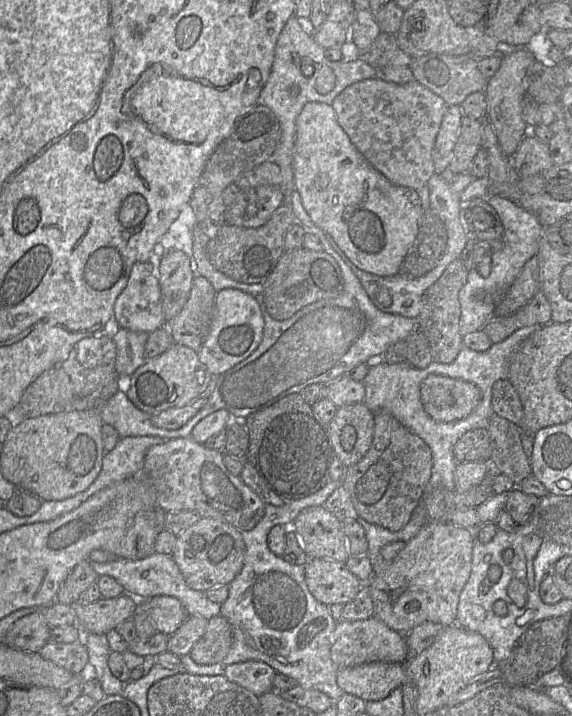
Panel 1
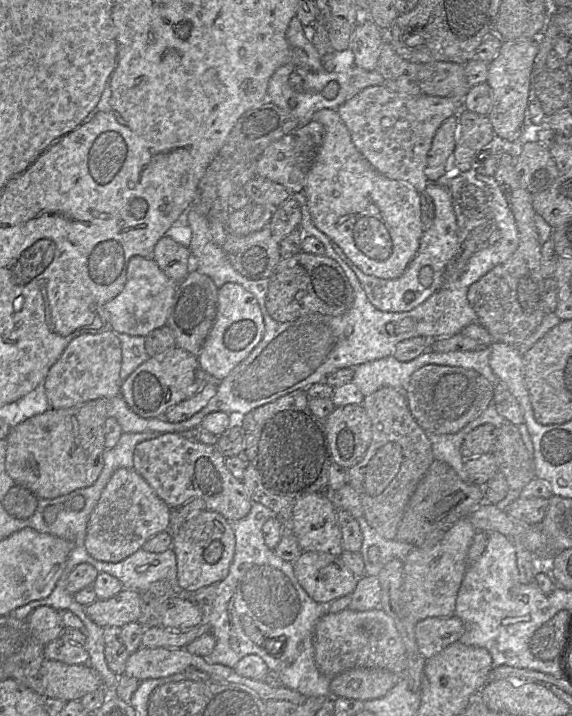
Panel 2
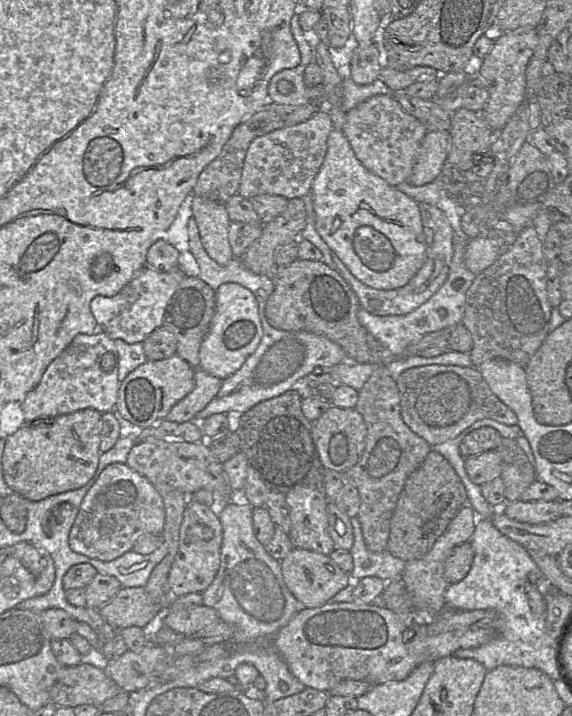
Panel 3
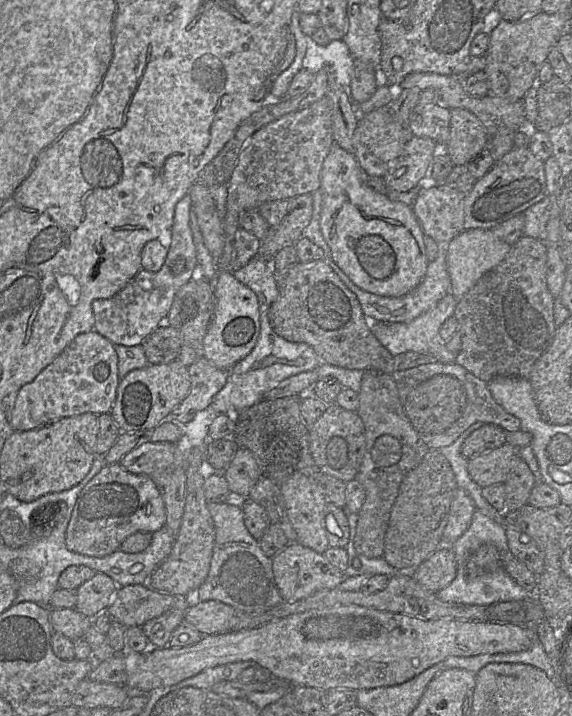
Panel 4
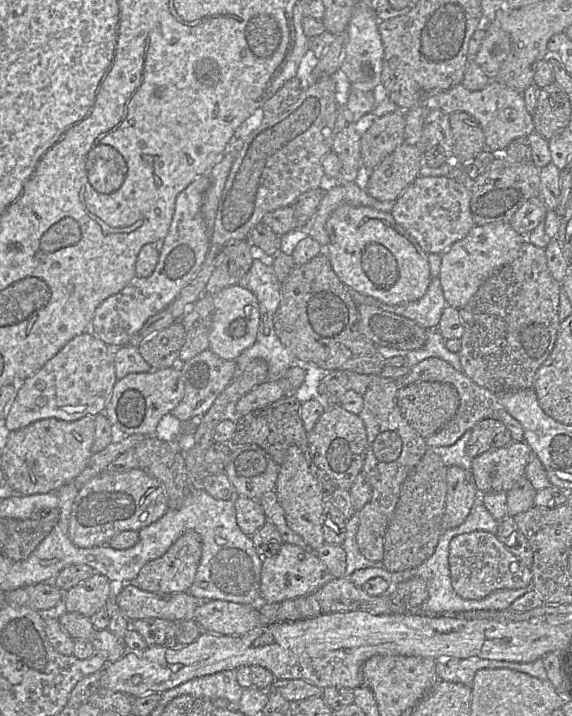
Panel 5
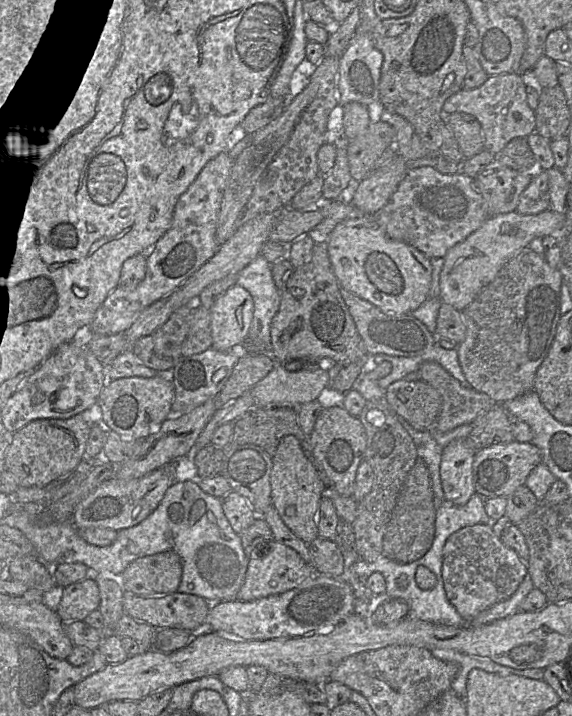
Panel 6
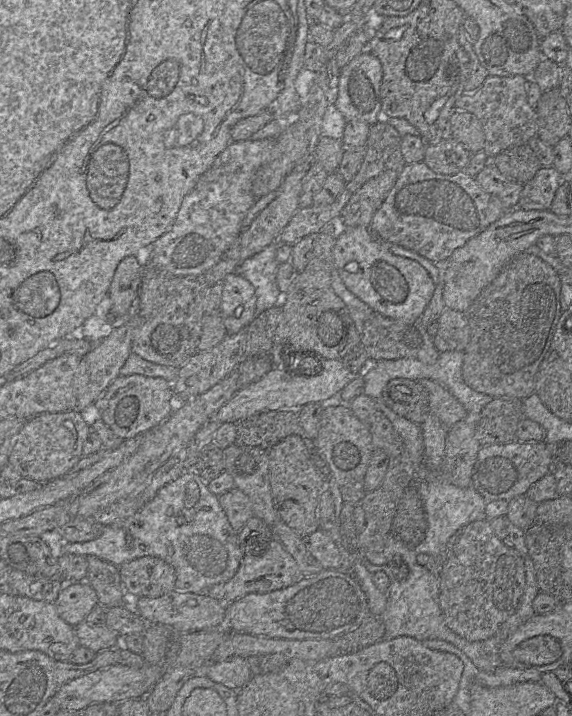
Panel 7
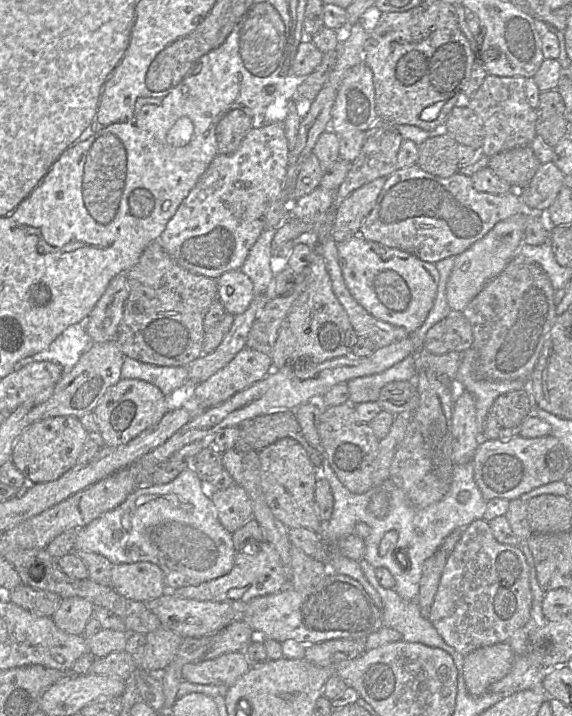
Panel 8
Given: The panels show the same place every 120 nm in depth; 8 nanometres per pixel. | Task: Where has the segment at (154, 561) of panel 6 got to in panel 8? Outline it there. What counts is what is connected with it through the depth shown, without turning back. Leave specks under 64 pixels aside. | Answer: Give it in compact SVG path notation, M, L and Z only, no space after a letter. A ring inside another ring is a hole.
M151 562L114 564L111 587L123 597L143 603L167 592L163 571Z

